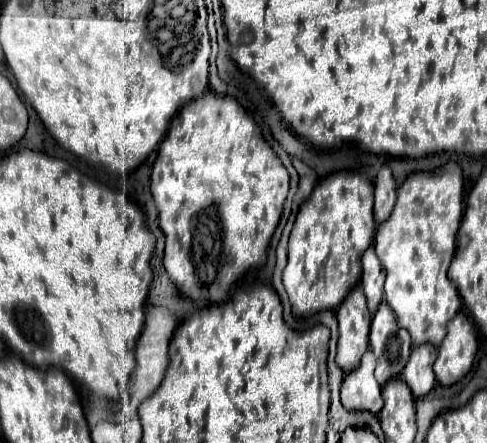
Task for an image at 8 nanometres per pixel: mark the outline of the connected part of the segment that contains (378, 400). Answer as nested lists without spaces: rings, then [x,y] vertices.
[[[370,349],[362,355],[356,369],[352,369],[344,377],[344,385],[340,389],[340,401],[348,411],[370,411],[378,413],[382,409],[382,389],[374,379],[376,359]]]

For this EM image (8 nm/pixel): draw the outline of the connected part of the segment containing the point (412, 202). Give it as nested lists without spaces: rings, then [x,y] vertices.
[[[446,163],[440,169],[434,169],[432,173],[410,173],[406,181],[396,191],[398,201],[394,205],[392,215],[384,225],[376,231],[376,243],[374,249],[386,269],[386,283],[384,283],[384,297],[388,305],[394,309],[396,319],[404,329],[408,329],[412,343],[432,343],[434,347],[444,341],[444,329],[448,327],[448,321],[458,313],[462,301],[458,295],[456,285],[448,279],[448,267],[454,257],[456,247],[456,233],[462,221],[464,213],[464,177],[462,167],[456,163]]]

